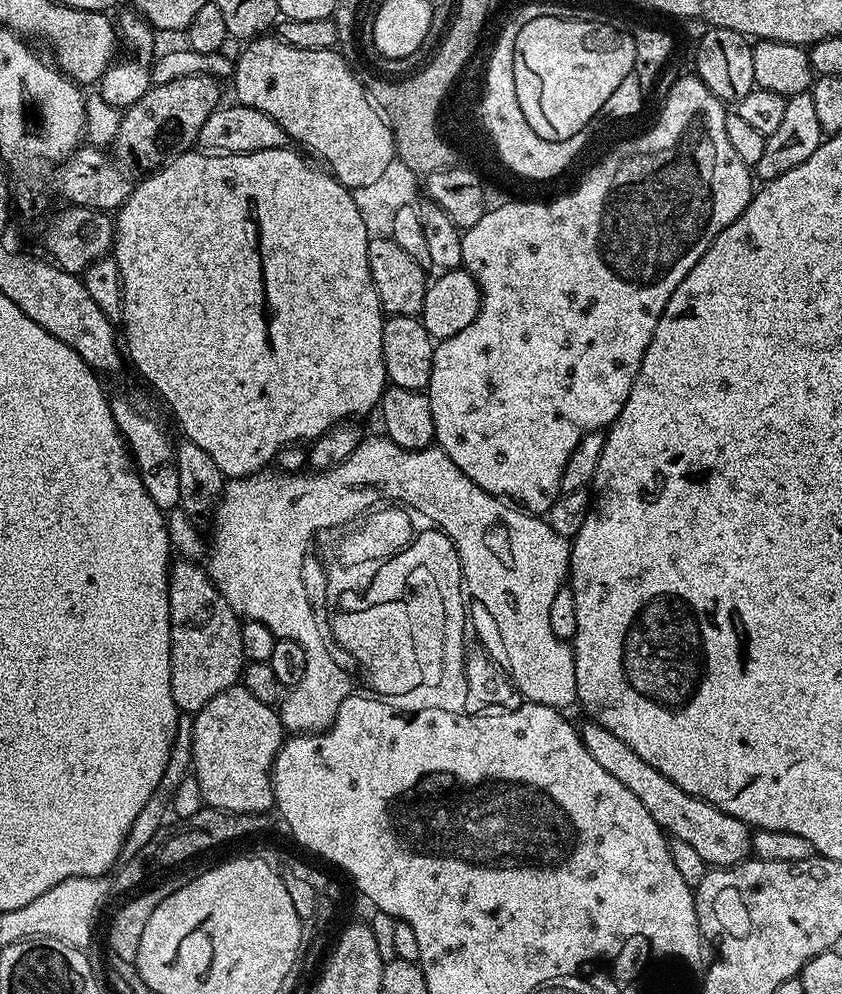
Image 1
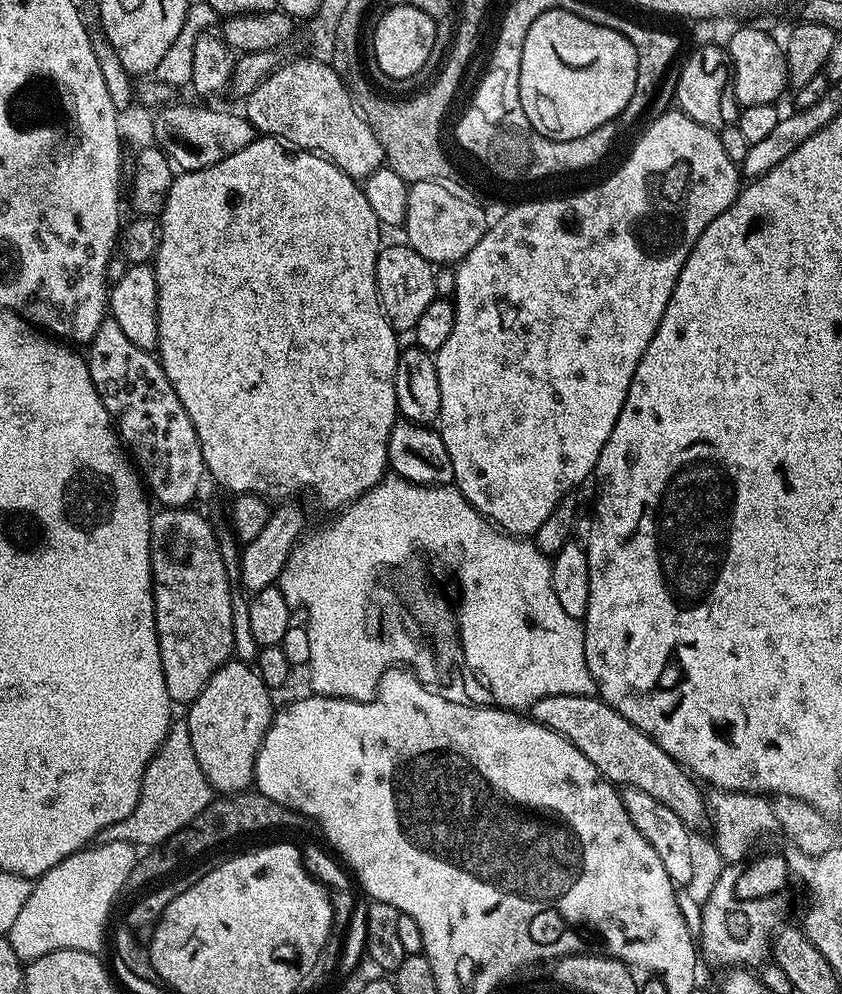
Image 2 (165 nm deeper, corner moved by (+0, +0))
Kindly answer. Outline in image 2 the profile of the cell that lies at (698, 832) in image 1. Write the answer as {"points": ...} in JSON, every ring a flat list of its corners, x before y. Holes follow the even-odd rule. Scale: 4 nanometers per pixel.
{"points":[[554,694,546,698,538,698,530,709,531,719,536,720,542,726,562,734,566,739,578,746,602,775,611,780,617,786,624,788,637,788,658,802,663,802,682,818,682,822,688,828,699,830,705,827,708,820,708,810,705,797,700,796,701,785,690,775,688,769,681,766,662,746,638,730,618,710,611,708,604,700,596,696,575,696,574,694]]}

